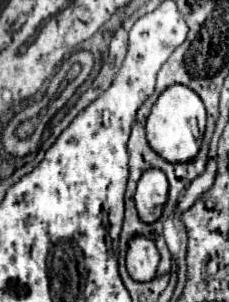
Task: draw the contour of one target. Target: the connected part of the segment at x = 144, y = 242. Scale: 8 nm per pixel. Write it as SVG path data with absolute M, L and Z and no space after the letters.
M137 237L129 241L129 251L127 251L127 271L129 275L139 281L147 283L157 277L157 267L159 267L159 251L151 239Z

